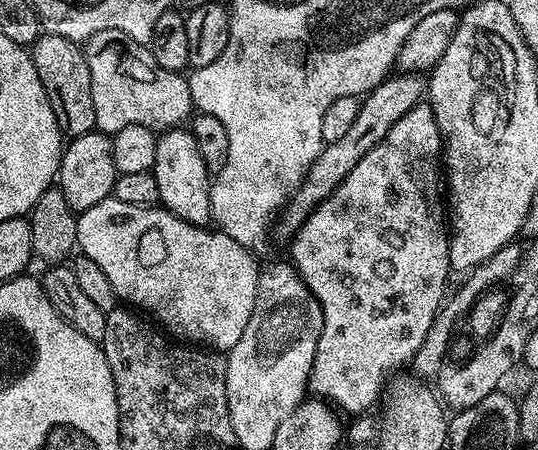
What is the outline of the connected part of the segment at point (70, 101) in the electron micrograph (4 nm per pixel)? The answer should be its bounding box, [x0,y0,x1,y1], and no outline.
[30,32,96,138]

